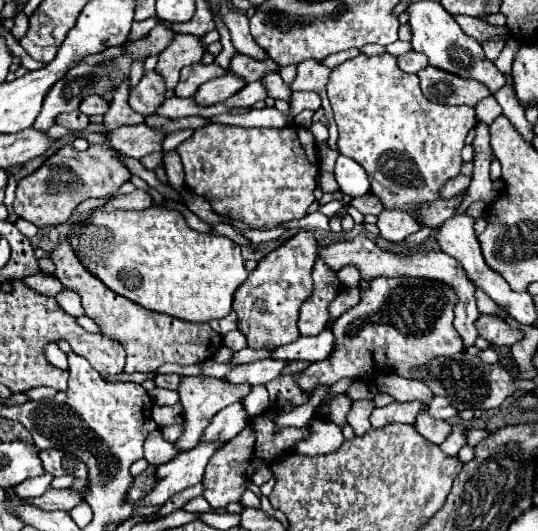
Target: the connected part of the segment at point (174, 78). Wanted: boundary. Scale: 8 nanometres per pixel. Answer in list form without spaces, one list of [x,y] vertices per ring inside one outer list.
[[[178,35],[176,41],[172,41],[164,53],[160,53],[158,57],[158,65],[156,65],[156,73],[164,77],[166,81],[166,89],[174,89],[178,83],[178,75],[180,69],[186,65],[194,65],[202,59],[204,49],[200,43],[200,37],[196,35]]]

